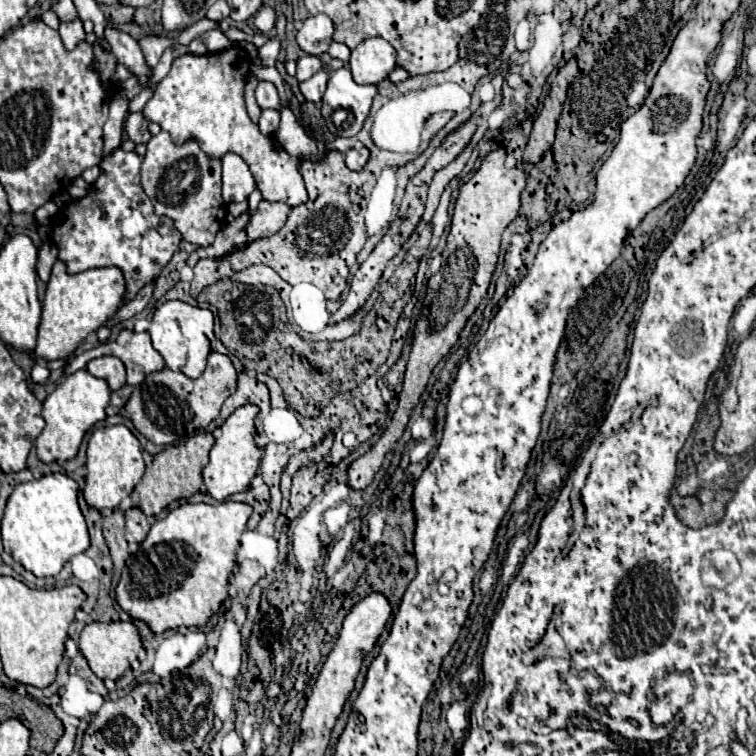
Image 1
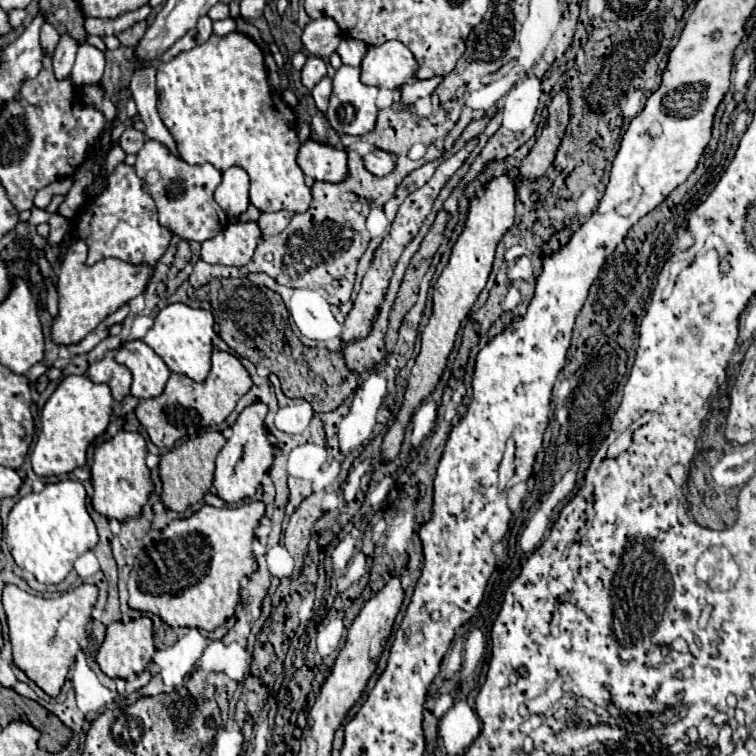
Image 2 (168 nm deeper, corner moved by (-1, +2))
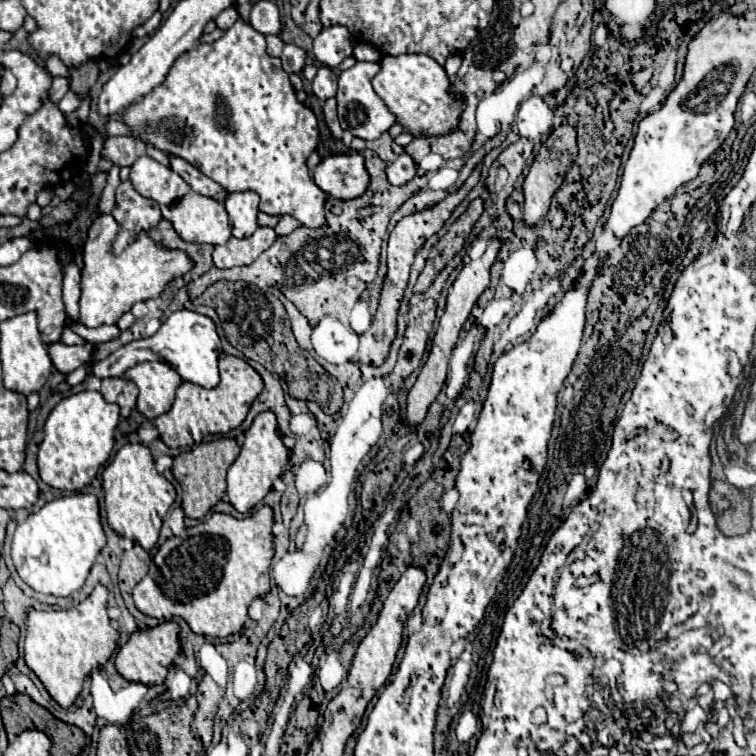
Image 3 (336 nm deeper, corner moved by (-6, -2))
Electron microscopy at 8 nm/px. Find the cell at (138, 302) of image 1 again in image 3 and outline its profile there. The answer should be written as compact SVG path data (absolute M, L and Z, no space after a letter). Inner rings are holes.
M54 342L50 344L50 360L52 364L62 372L62 374L68 374L80 366L84 366L90 356L94 354L96 346L92 342L84 342L80 346L68 346L68 344L62 344L62 342Z

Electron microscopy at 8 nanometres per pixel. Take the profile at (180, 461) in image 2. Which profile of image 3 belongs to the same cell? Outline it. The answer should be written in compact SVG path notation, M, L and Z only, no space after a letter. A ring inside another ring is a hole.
M216 438L206 444L194 446L190 452L182 452L174 458L172 474L182 486L182 510L188 518L204 518L206 512L222 500L226 492L226 470L238 456L240 448L234 438Z

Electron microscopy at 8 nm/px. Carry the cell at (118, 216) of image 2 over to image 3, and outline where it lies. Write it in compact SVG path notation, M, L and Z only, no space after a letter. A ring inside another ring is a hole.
M124 180L116 190L116 206L110 212L118 222L120 230L112 242L112 252L120 254L130 242L134 242L140 232L150 232L158 228L162 214L160 206L138 194L130 180Z

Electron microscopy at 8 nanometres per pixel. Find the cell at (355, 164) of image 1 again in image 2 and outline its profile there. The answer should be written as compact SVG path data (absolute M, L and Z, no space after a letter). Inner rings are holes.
M373 150L373 152L369 152L369 154L365 156L365 168L367 168L373 176L383 178L383 176L387 176L389 172L393 172L395 160L393 160L393 156L391 156L389 152L385 152L385 150Z

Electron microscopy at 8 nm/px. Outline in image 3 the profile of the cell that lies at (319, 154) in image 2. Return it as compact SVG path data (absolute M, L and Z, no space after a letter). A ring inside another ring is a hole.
M354 152L322 158L314 168L314 182L332 198L350 200L366 190L370 178L366 174L362 154Z

